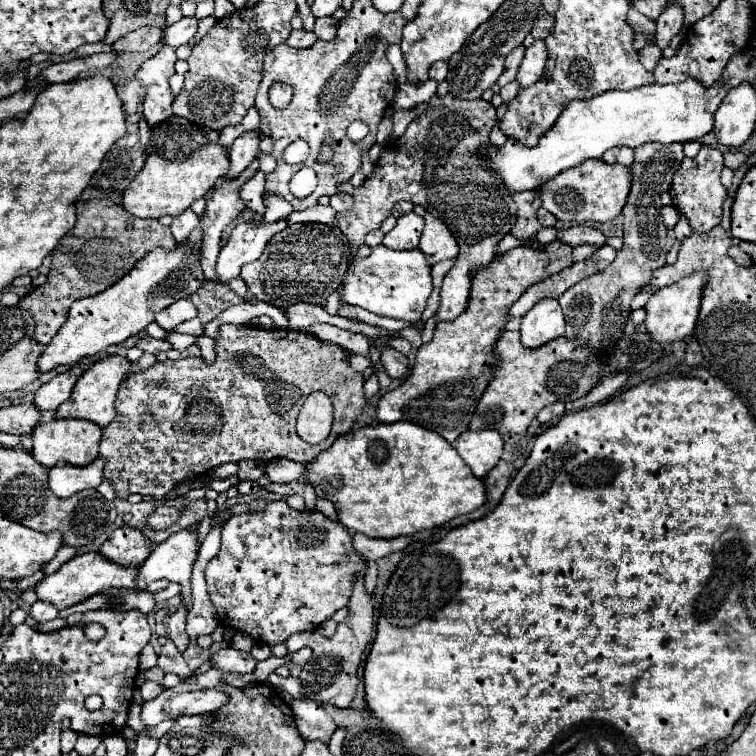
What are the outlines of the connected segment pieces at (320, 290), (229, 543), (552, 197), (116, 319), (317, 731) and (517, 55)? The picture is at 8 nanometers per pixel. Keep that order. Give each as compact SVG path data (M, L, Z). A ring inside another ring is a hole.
M299 223L299 225L289 225L285 231L277 233L265 253L253 261L243 265L241 269L241 279L247 283L251 297L265 301L269 305L275 305L279 309L285 309L289 305L295 305L299 301L305 303L315 303L315 305L325 305L327 297L341 285L347 267L349 267L349 243L345 239L345 235L341 235L337 225L323 225L323 223Z
M273 501L265 511L233 515L221 531L221 549L205 567L207 593L225 627L243 631L261 643L283 643L293 633L313 631L349 603L355 573L365 569L365 559L351 545L349 531L319 511L295 511L285 501Z
M585 161L585 165L561 171L557 177L553 177L553 181L547 181L541 189L541 201L543 207L563 223L607 223L623 211L631 181L633 173L629 173L629 167L609 165L605 161Z
M189 241L179 243L173 251L153 249L141 261L137 261L137 267L117 281L117 285L93 297L75 301L69 309L67 323L59 329L59 333L39 357L39 369L45 373L57 365L73 365L83 357L95 357L107 347L123 343L131 335L141 333L149 323L153 323L157 311L189 297L203 285L203 269L199 259L201 253L193 251Z
M305 697L297 705L297 729L303 737L303 741L317 741L319 739L323 743L329 743L337 725L319 701L309 701Z
M519 45L519 47L515 47L515 49L507 55L507 59L505 59L505 71L503 71L503 75L499 77L499 81L497 81L499 87L505 87L509 81L515 79L517 69L519 69L521 59L523 59L523 53L525 53L525 47Z

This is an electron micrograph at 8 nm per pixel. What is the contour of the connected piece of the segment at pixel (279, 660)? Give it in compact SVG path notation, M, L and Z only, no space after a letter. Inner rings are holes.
M287 653L285 657L275 657L275 655L271 655L269 659L265 659L265 661L259 661L257 663L257 669L255 669L255 675L257 675L257 679L259 681L265 681L265 677L269 675L269 673L273 673L277 667L281 667L281 665L287 665L291 661L291 653Z

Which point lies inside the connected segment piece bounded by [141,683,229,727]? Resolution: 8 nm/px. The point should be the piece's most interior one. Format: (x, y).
(184, 699)

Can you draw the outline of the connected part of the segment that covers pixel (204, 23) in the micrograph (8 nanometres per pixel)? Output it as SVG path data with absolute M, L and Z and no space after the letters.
M205 17L205 19L199 19L197 32L189 43L194 45L197 41L200 41L202 37L209 32L209 29L211 29L211 25L213 25L213 23L215 23L215 17Z

